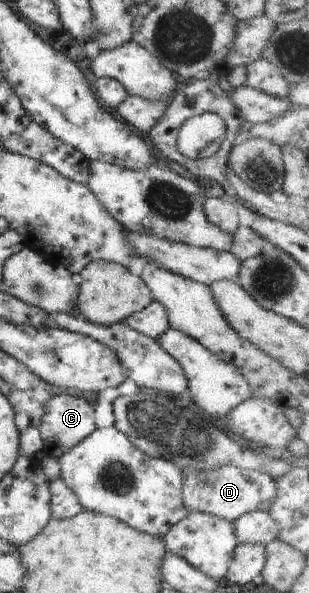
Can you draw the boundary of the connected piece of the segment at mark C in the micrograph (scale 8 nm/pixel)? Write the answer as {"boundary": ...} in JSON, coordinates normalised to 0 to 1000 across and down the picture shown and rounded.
{"boundary":[[[178,666],[139,685],[123,728],[142,762],[175,772],[220,762],[307,722],[304,693],[269,671]]]}

